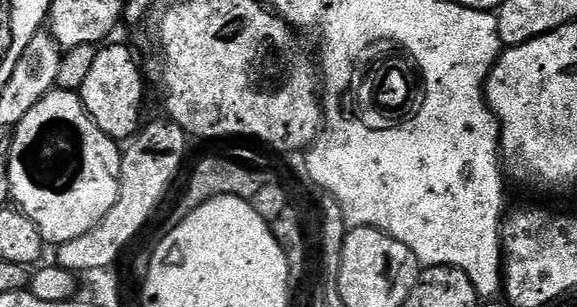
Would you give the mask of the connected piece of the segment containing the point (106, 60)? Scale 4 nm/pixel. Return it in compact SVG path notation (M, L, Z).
M114 43L99 47L85 85L81 85L77 94L85 105L87 116L95 122L97 129L101 129L101 133L116 141L130 141L139 134L144 122L143 71L129 48Z

